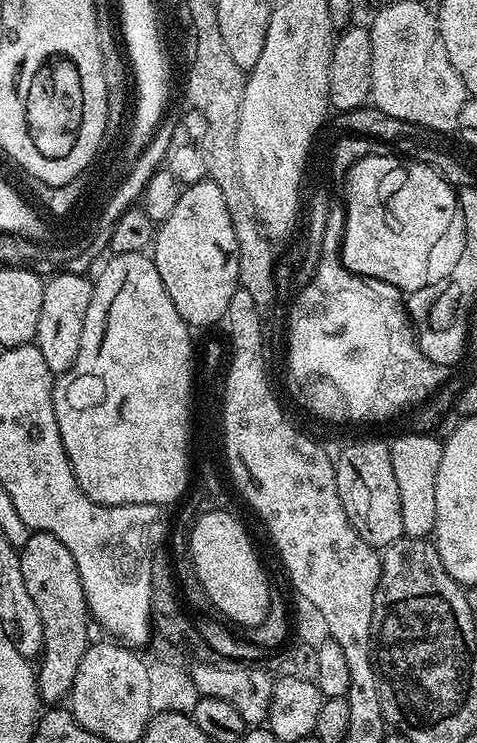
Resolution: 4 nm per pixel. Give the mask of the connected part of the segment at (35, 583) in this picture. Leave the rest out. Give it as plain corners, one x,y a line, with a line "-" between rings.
32,532
29,540
19,549
19,555
27,593
38,606
44,627
44,649
38,657
36,682
40,686
41,701
52,706
71,693
74,674
78,674
82,654
86,654
88,649
88,603
82,590
82,578
78,574
74,554
70,554
70,550
66,550
66,546
58,542
58,538
54,538
49,532

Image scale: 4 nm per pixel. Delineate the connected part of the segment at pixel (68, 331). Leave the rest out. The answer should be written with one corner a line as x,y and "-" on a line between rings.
60,272
47,277
42,294
42,314
38,317
38,330
34,341
38,350
42,350
42,358
46,358
46,366
53,374
70,370
74,366
74,358
78,358
78,350
82,346
82,326
86,322
86,310
90,306
93,281
79,276
76,272

